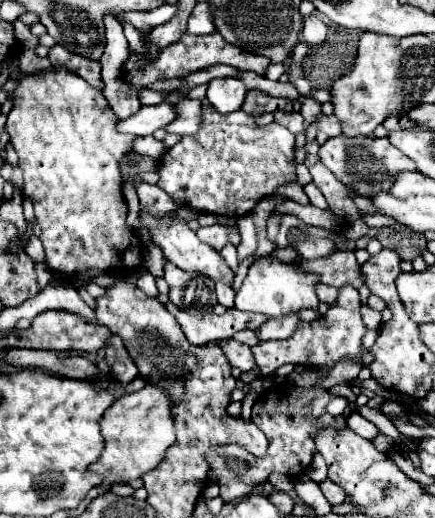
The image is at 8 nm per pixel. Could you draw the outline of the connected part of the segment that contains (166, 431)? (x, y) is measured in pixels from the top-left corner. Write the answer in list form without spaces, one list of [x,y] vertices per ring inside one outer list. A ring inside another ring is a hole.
[[[145,384],[143,390],[123,394],[119,400],[115,400],[101,416],[99,426],[105,438],[105,450],[101,458],[91,464],[91,470],[103,476],[103,486],[109,490],[109,484],[113,482],[141,478],[147,470],[153,470],[161,462],[167,446],[175,442],[171,396],[157,384]]]

